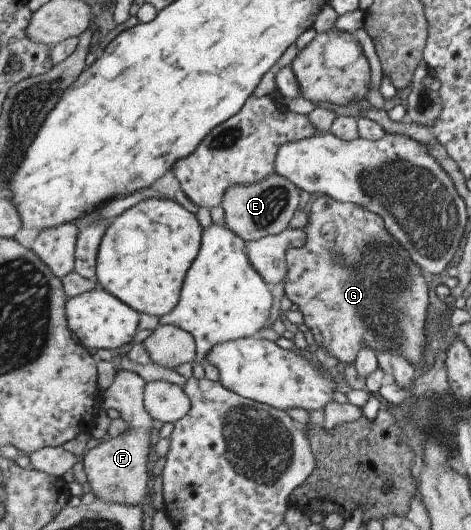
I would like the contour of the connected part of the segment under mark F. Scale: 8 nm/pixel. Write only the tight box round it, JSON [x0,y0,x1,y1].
[81,370,153,506]

